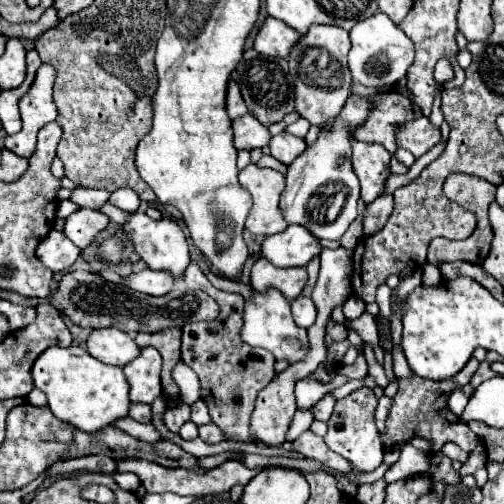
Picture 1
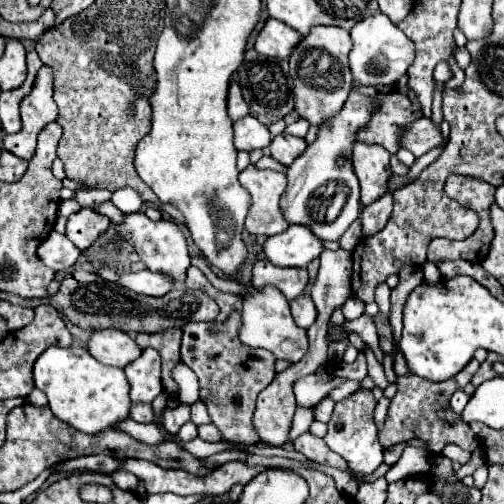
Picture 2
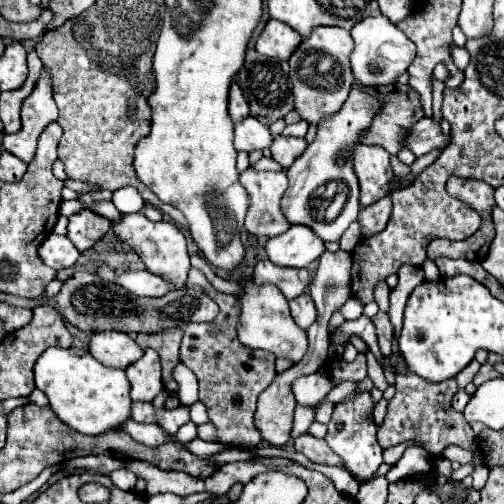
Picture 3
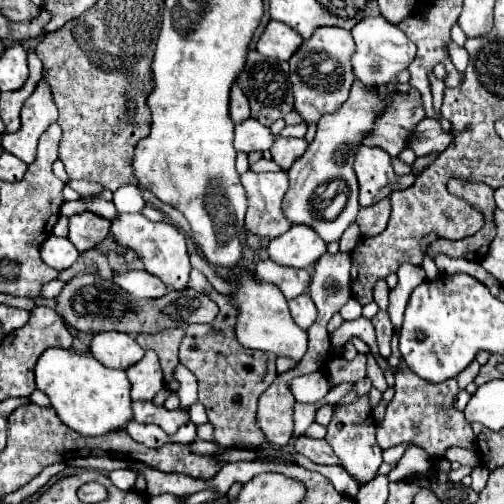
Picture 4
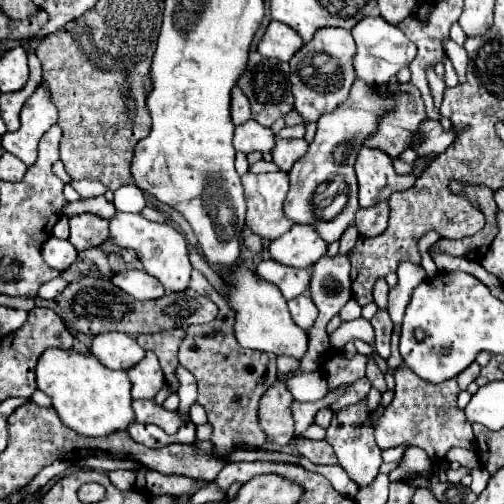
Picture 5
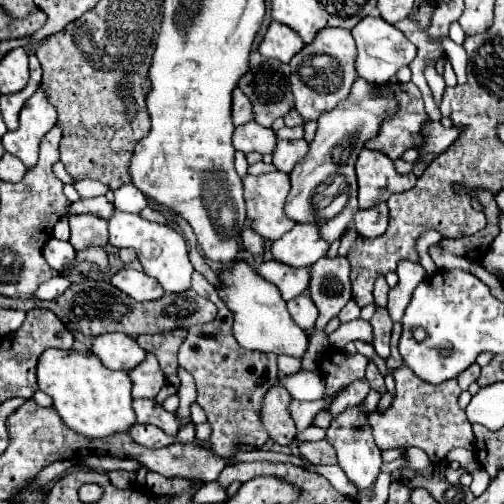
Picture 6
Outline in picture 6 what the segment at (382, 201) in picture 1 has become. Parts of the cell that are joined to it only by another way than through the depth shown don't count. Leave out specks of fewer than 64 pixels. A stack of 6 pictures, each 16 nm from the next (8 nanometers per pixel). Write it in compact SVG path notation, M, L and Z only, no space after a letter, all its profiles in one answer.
M386 202L368 208L368 210L358 210L354 216L354 228L366 236L366 238L374 238L374 236L382 236L382 232L388 228L388 206Z

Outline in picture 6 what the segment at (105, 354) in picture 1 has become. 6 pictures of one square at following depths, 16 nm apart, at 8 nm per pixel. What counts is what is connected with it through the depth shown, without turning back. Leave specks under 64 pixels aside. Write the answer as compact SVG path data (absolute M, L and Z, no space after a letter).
M124 334L96 336L92 352L102 360L104 366L112 370L124 370L124 372L136 368L136 364L140 364L146 356L146 352L136 344L134 338Z

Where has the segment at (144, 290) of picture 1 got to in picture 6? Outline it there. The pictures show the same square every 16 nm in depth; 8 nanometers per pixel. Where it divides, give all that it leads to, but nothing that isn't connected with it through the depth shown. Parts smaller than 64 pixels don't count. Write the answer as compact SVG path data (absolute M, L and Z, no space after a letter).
M130 268L118 270L110 282L114 288L120 288L120 292L124 292L126 296L132 296L138 302L150 302L164 296L162 286L154 278Z

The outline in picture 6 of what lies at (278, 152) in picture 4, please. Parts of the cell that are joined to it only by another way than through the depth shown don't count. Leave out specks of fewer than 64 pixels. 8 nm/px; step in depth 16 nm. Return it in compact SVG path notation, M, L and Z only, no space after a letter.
M278 140L278 146L274 150L274 166L276 170L290 174L292 168L308 154L308 142L306 140Z

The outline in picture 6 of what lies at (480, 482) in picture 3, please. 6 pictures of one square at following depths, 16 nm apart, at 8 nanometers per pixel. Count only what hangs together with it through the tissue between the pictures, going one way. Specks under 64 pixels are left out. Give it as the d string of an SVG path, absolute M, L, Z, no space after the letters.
M478 468L478 470L472 472L472 478L474 478L474 482L472 482L470 490L472 490L472 494L477 498L487 489L490 477L484 468Z

